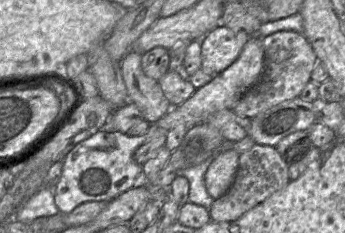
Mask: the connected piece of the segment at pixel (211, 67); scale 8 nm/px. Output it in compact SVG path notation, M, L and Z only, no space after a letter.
M225 25L215 27L200 40L201 68L211 74L223 72L239 57L250 37L243 31L235 32Z

